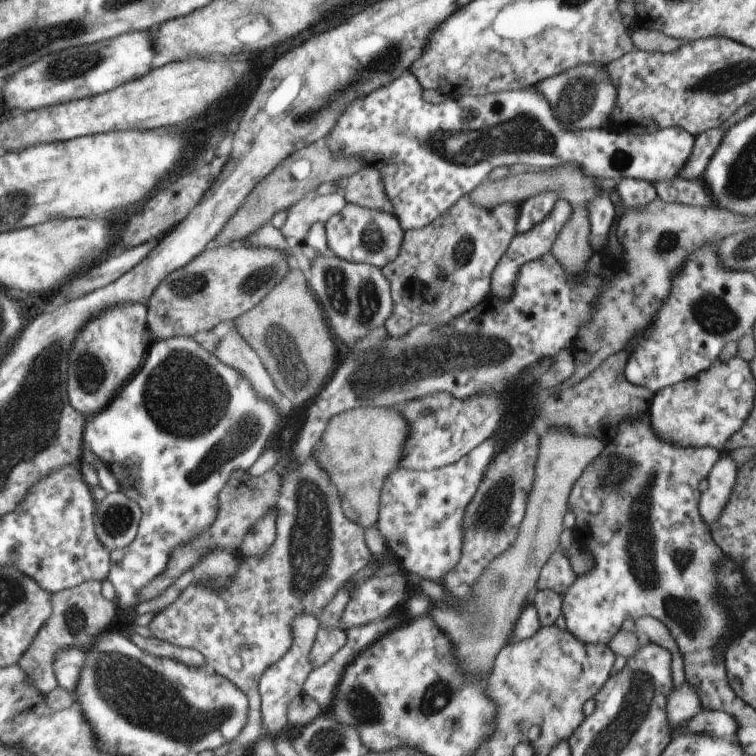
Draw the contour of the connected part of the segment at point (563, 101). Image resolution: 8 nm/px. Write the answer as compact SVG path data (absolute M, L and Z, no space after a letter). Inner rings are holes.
M601 64L579 65L565 73L544 78L537 82L535 90L545 98L547 106L559 122L569 126L571 130L588 130L612 127L611 115L616 109L616 88L609 82Z

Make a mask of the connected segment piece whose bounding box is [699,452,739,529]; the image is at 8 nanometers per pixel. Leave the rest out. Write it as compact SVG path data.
M720 452L720 458L711 466L707 476L707 488L701 494L699 511L705 526L713 526L713 522L723 514L725 504L729 502L735 478L737 478L737 464L729 458L729 453Z

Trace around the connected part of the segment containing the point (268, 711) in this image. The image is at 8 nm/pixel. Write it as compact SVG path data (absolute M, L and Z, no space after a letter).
M299 614L297 620L291 622L291 634L293 634L293 646L285 654L285 658L271 666L263 676L261 676L260 692L262 697L262 715L265 732L269 736L276 734L286 734L289 729L286 712L288 704L299 694L303 693L303 682L305 682L312 672L311 649L315 644L316 631L319 629L317 618L309 614Z

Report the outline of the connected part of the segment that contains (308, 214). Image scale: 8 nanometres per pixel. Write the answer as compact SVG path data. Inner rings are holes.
M340 191L327 194L325 197L319 195L303 197L286 211L287 218L284 225L281 226L285 243L289 247L302 245L311 224L315 224L315 222L325 224L333 214L342 210L345 204L345 198Z

